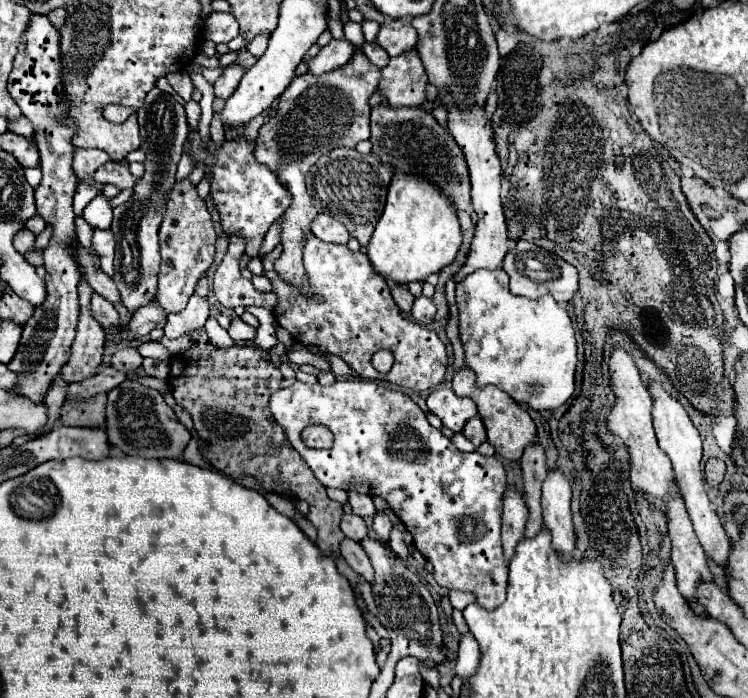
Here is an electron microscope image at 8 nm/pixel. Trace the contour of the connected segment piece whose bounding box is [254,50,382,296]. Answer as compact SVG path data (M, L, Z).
M356 50L346 66L340 66L328 74L302 74L296 76L294 82L280 96L278 112L270 118L258 132L256 138L256 160L268 164L268 168L276 170L276 176L288 190L294 200L292 206L282 214L282 246L283 253L275 261L278 275L292 286L304 286L306 296L314 296L314 290L308 282L304 264L302 264L302 238L304 230L310 230L312 218L316 218L316 208L310 202L306 192L304 178L310 166L330 150L338 146L356 148L358 142L370 138L370 96L378 88L382 74L380 68L374 66L364 52Z

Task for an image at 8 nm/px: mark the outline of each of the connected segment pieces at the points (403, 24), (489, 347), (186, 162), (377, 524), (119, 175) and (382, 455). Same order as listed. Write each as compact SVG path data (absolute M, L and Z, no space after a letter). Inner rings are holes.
M386 20L378 34L376 44L380 44L390 56L400 56L408 50L412 50L418 42L418 34L412 28L410 20Z
M476 270L464 282L456 284L456 306L460 340L464 348L464 364L476 374L480 388L494 384L514 398L520 406L532 410L552 410L562 406L574 394L574 370L576 370L576 336L572 320L558 302L550 296L536 300L514 296L508 290L508 274L498 270Z
M184 154L184 156L182 156L182 160L180 160L180 164L178 164L176 180L178 180L178 182L180 182L180 180L184 180L184 178L192 172L192 168L194 168L194 162L192 162L190 154Z
M378 512L376 516L374 516L374 524L372 524L372 528L374 528L374 532L380 536L380 540L383 540L384 543L387 542L389 538L389 531L392 530L392 523L390 518L384 514L384 512Z
M108 162L108 164L100 166L92 174L92 178L100 184L116 184L118 188L134 188L136 182L140 180L128 172L126 164L118 164L118 162Z
M336 380L332 386L294 382L286 390L278 390L270 398L270 410L296 448L296 452L312 468L314 476L326 488L356 490L370 496L382 496L414 536L414 546L434 566L434 580L446 590L472 592L476 604L484 610L496 610L506 600L508 568L500 546L502 500L506 492L506 470L502 462L478 452L460 452L450 438L432 428L426 414L402 392L384 388L370 380ZM322 424L334 434L334 444L328 450L314 450L302 444L300 432L306 426Z

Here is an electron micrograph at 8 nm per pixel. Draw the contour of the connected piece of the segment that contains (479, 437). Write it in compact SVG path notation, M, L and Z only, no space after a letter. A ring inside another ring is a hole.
M474 416L472 420L468 420L466 426L464 426L464 430L462 430L462 434L464 434L474 446L486 442L486 428L484 428L480 416Z

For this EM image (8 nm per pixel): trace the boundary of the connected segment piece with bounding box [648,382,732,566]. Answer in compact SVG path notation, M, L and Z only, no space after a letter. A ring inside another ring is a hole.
M650 382L648 384L648 392L654 400L654 430L656 430L656 438L658 438L658 444L660 448L670 456L672 460L672 470L674 470L674 478L676 478L676 484L678 488L682 490L682 496L684 496L684 502L686 502L686 508L688 508L688 514L690 514L690 520L694 524L694 530L696 530L696 536L704 548L704 552L720 566L726 566L726 558L730 554L730 540L720 524L720 518L718 514L712 510L712 504L708 500L708 494L706 494L706 488L704 488L704 472L700 470L700 460L702 460L702 440L700 440L700 434L696 430L696 426L692 424L688 412L684 410L684 406L674 398L670 396L660 382Z

